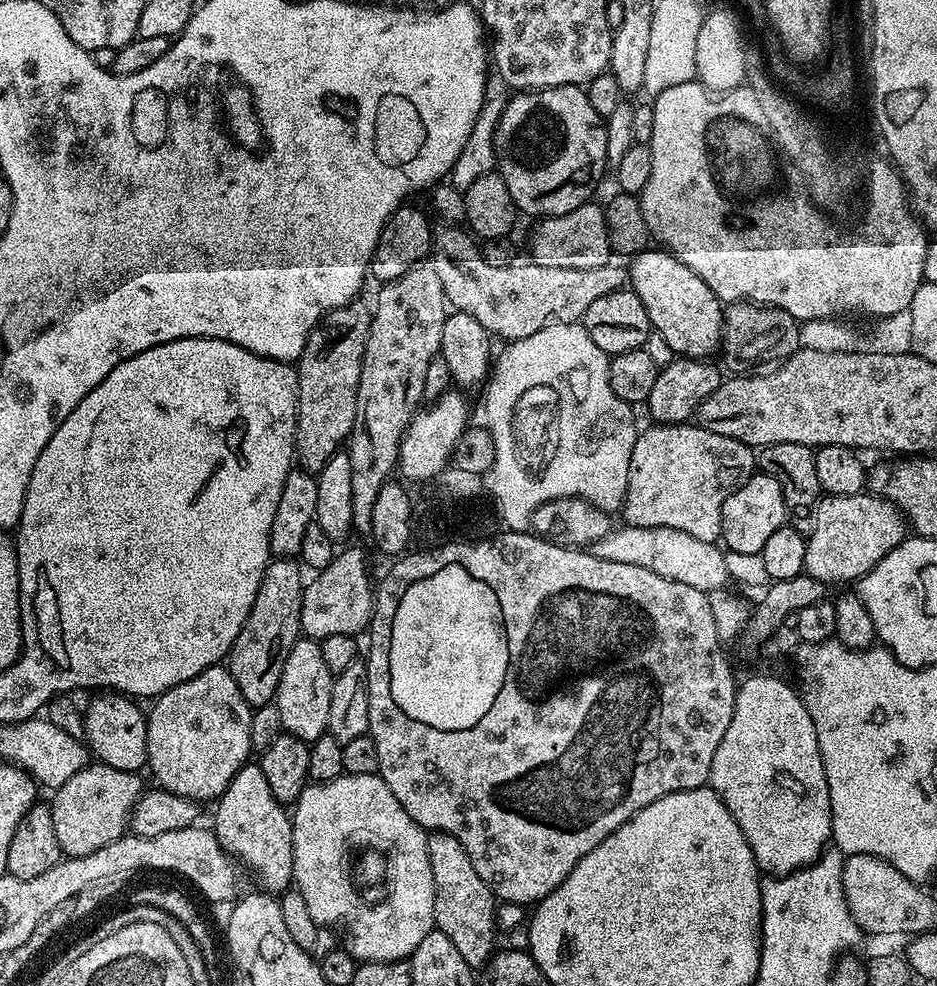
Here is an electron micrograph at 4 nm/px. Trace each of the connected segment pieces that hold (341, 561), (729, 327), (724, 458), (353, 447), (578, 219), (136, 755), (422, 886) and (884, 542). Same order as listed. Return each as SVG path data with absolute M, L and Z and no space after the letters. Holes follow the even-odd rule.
M360 548L337 551L336 557L304 585L300 631L317 642L334 634L359 637L371 625L374 580L368 573L368 556ZM364 628L364 629L363 629ZM360 631L362 631L360 633Z
M747 302L727 305L724 308L724 332L720 335L722 356L724 352L732 364L760 364L763 360L783 362L800 351L800 328L793 316L777 308Z
M695 422L653 423L651 427L645 432L643 429L634 442L628 471L628 489L622 509L623 523L634 528L673 528L694 534L694 538L702 538L702 542L719 541L722 502L726 502L726 498L730 498L730 494L734 494L734 490L738 490L757 471L757 453L747 444L722 434L714 434Z
M419 264L407 271L402 278L396 280L387 281L381 288L383 288L378 294L378 300L374 303L370 334L367 338L366 350L363 352L363 370L359 376L358 386L358 399L357 409L355 410L354 426L348 439L348 445L346 448L348 457L350 458L351 466L351 481L353 483L353 517L352 517L352 529L359 536L367 537L371 535L373 530L373 512L375 499L378 496L378 492L382 486L387 483L387 480L391 477L390 472L394 472L397 464L399 463L401 438L403 438L405 431L409 426L409 422L415 416L419 409L420 403L423 401L425 392L425 382L427 367L436 355L439 355L441 340L442 340L442 328L445 325L445 318L448 313L448 303L445 298L445 292L442 290L442 282L438 277L436 271L433 270L430 264Z
M589 202L578 206L578 210L570 210L570 214L546 216L532 232L532 241L528 248L532 251L531 263L538 266L559 266L561 270L594 270L594 266L602 266L613 259L612 243L608 237L608 223L604 217L604 208Z
M100 694L97 700L92 700L84 713L84 735L86 747L99 763L110 766L114 770L126 770L139 773L148 763L148 718L145 709L140 709L135 699L123 694Z
M354 774L339 776L333 780L309 782L302 790L302 794L296 799L291 809L292 817L292 845L294 846L294 866L292 867L292 879L295 891L306 898L306 906L310 909L310 918L322 928L335 928L342 947L345 948L358 962L390 962L391 960L408 960L412 952L416 951L418 944L426 934L434 929L434 878L430 870L430 854L428 853L428 832L402 810L402 802L390 794L390 786L379 774Z
M875 494L821 495L820 500L816 503L814 515L811 517L811 524L812 533L809 531L806 536L808 545L806 546L804 572L813 576L815 580L821 580L825 586L844 584L847 580L859 581L860 577L866 575L871 568L878 566L878 562L882 562L882 558L886 554L890 554L890 550L894 550L894 546L898 546L906 539L905 514L896 508L891 501L881 499Z

